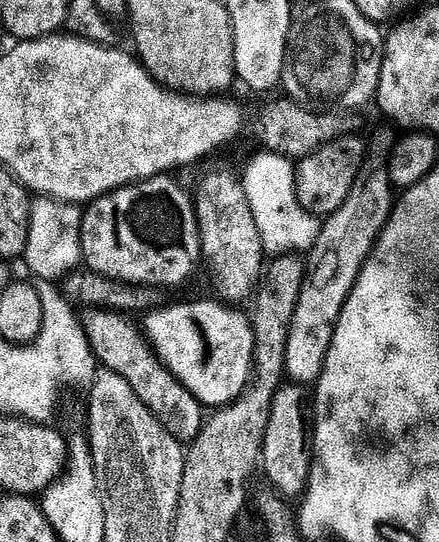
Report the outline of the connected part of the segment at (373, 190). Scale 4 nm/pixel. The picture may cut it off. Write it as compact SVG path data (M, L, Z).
M384 125L369 141L363 166L341 207L322 222L319 238L306 258L307 274L297 299L297 309L287 327L285 373L300 387L314 386L325 367L329 347L333 343L335 324L359 278L367 257L379 242L379 236L393 208L393 186L387 162L395 147L397 133Z

